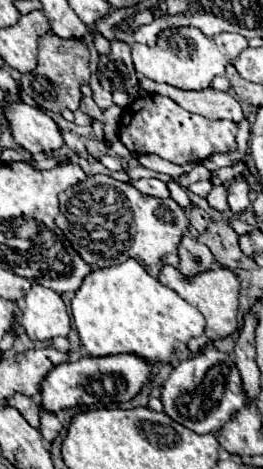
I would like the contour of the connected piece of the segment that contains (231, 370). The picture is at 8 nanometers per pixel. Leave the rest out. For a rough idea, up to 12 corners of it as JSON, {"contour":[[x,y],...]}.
{"contour":[[215,348],[179,362],[167,416],[197,434],[245,406],[237,366]]}

